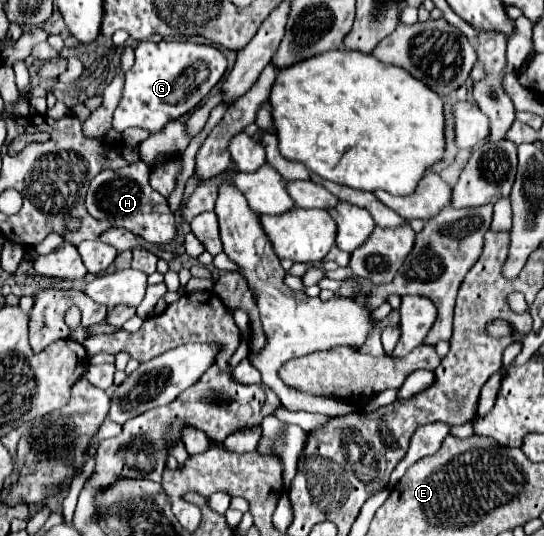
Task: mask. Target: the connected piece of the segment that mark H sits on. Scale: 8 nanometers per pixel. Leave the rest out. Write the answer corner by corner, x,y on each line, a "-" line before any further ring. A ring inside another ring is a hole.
135,162
119,170
103,170
89,182
85,206
97,220
111,220
115,226
125,228
145,242
165,244
175,238
175,216
167,204
167,198
149,186
149,166

